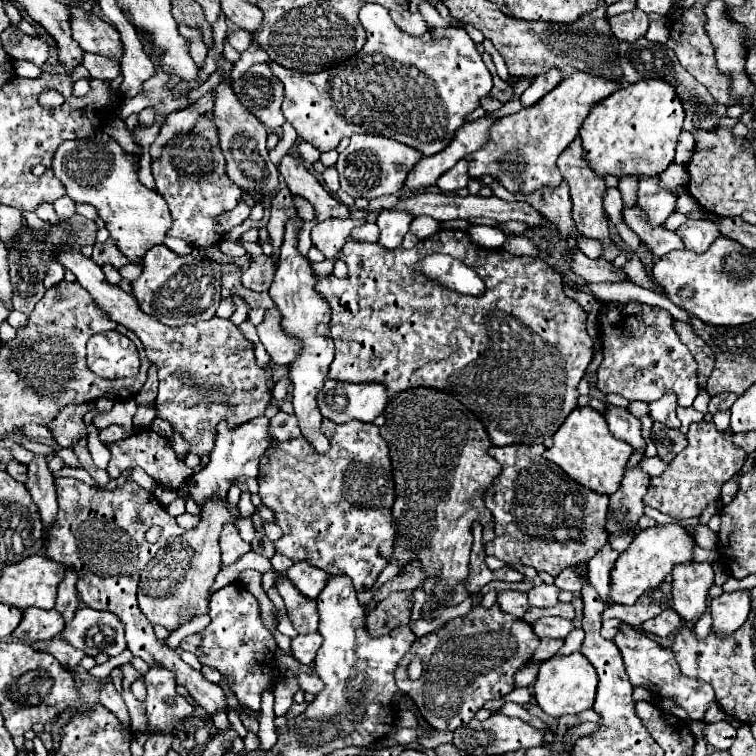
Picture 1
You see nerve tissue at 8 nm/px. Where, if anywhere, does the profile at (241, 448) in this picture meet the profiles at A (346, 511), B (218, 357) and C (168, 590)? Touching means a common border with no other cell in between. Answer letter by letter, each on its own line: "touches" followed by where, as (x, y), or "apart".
A: touches (261, 456)
B: touches (230, 428)
C: touches (213, 500)

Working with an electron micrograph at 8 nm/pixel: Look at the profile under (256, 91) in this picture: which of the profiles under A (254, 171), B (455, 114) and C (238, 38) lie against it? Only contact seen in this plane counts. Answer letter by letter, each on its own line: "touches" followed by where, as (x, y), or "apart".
A: touches (247, 108)
B: touches (283, 90)
C: apart

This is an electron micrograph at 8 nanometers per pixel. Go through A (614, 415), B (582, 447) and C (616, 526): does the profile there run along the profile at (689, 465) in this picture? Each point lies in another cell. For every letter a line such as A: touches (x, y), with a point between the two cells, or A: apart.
A: apart
B: apart
C: touches (646, 493)

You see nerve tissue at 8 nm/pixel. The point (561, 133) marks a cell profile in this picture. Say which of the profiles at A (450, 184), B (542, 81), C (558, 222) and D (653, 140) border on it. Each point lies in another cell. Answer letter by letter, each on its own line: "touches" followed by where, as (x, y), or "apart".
A: touches (467, 167)
B: touches (543, 96)
C: touches (545, 187)
D: touches (593, 106)

